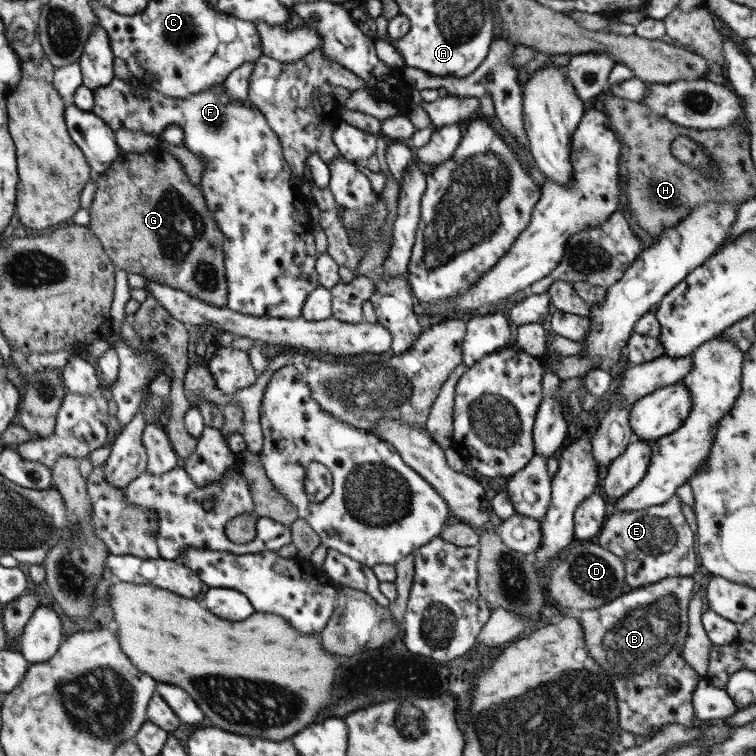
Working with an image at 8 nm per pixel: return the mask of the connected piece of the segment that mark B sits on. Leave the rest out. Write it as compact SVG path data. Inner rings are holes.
M692 575L689 577L668 577L655 582L654 584L639 586L638 588L626 589L622 595L612 602L606 603L603 607L593 608L591 610L584 610L580 614L580 626L584 630L584 642L586 642L586 650L590 654L590 658L594 658L598 664L604 669L604 672L608 674L608 680L612 682L614 688L614 694L616 694L616 700L619 712L619 725L621 730L632 732L639 742L652 737L656 732L661 729L661 726L678 723L687 727L694 727L694 703L692 693L696 691L696 685L698 685L699 675L693 670L693 668L684 661L682 657L682 648L686 642L688 636L688 623L689 623L689 604L695 596L694 592L694 578Z

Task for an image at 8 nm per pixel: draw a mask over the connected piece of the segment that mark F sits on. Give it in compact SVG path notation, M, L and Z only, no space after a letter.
M115 77L110 80L108 84L95 88L93 93L94 106L91 111L96 114L96 116L99 116L110 127L112 132L119 129L126 129L132 130L132 132L144 132L144 134L162 137L166 126L172 126L173 124L174 126L178 126L183 132L184 138L182 146L186 146L190 152L196 154L196 156L202 160L204 173L202 173L202 181L200 181L199 187L204 194L204 198L206 198L208 210L214 214L223 234L223 261L225 266L225 282L228 287L227 307L240 314L257 317L300 318L303 313L303 304L307 301L308 295L320 286L319 275L316 272L316 262L319 254L316 252L315 239L312 237L316 223L310 218L308 206L310 201L300 192L299 187L290 185L290 178L292 178L291 169L284 159L283 149L280 145L280 141L278 141L278 136L272 133L272 129L270 129L266 117L248 99L235 100L235 98L230 98L229 94L225 92L223 84L215 84L212 88L203 90L203 92L199 92L188 98L171 98L157 90L151 89L150 86L146 86L144 82L135 77L131 80L122 80Z

